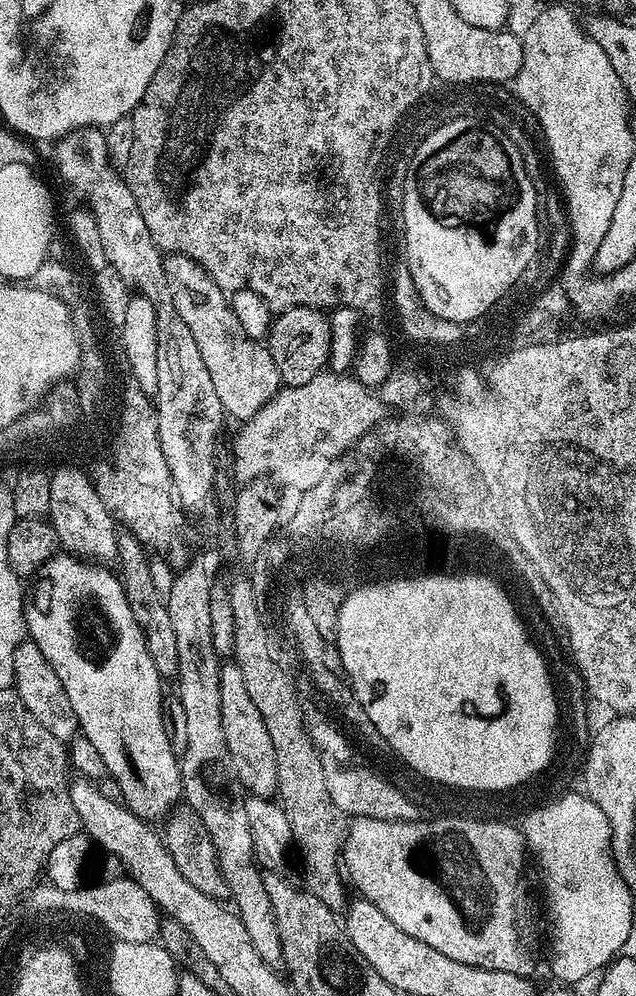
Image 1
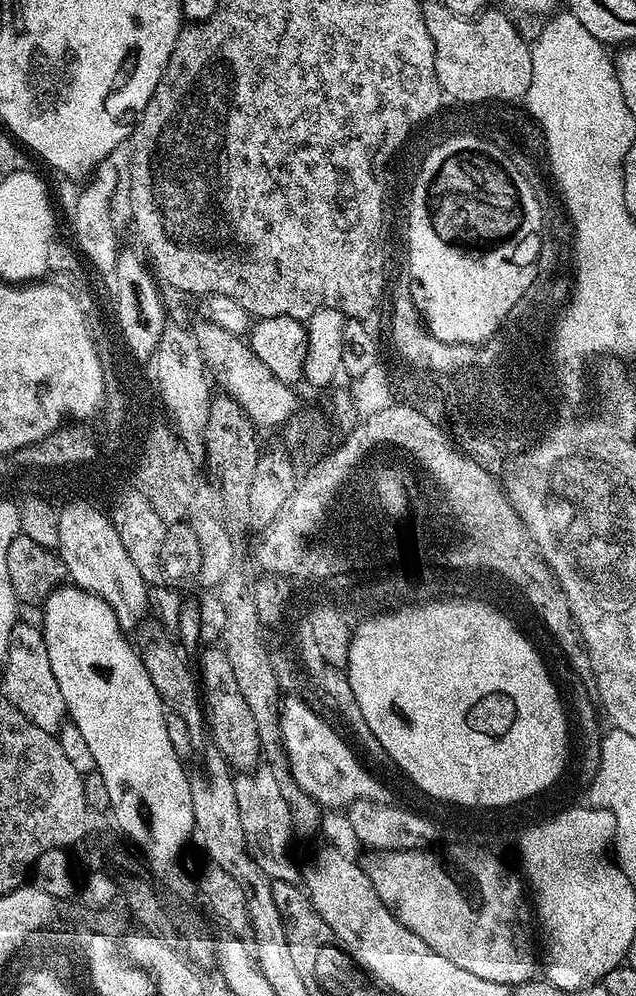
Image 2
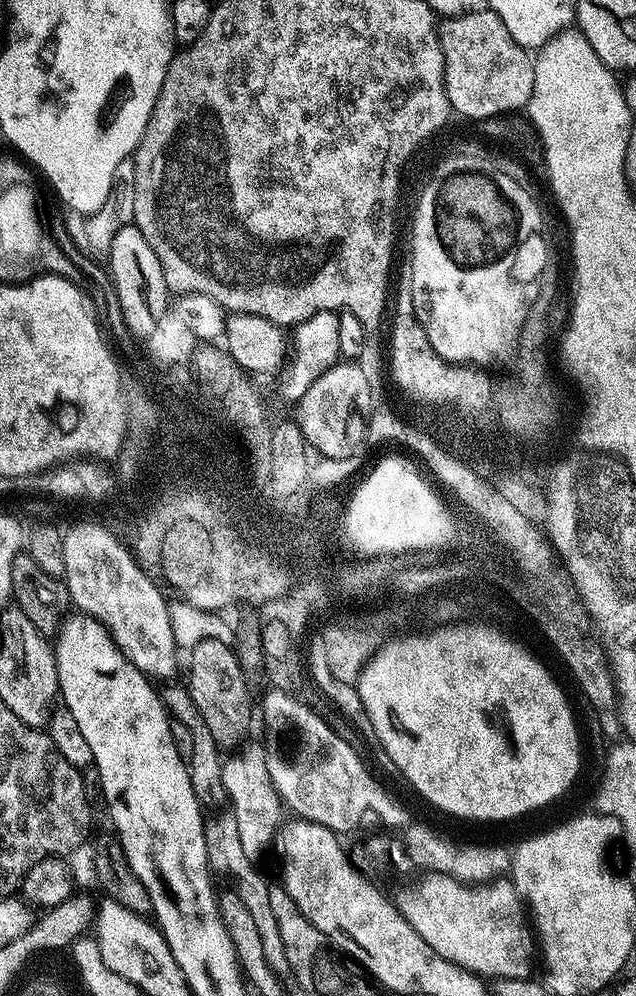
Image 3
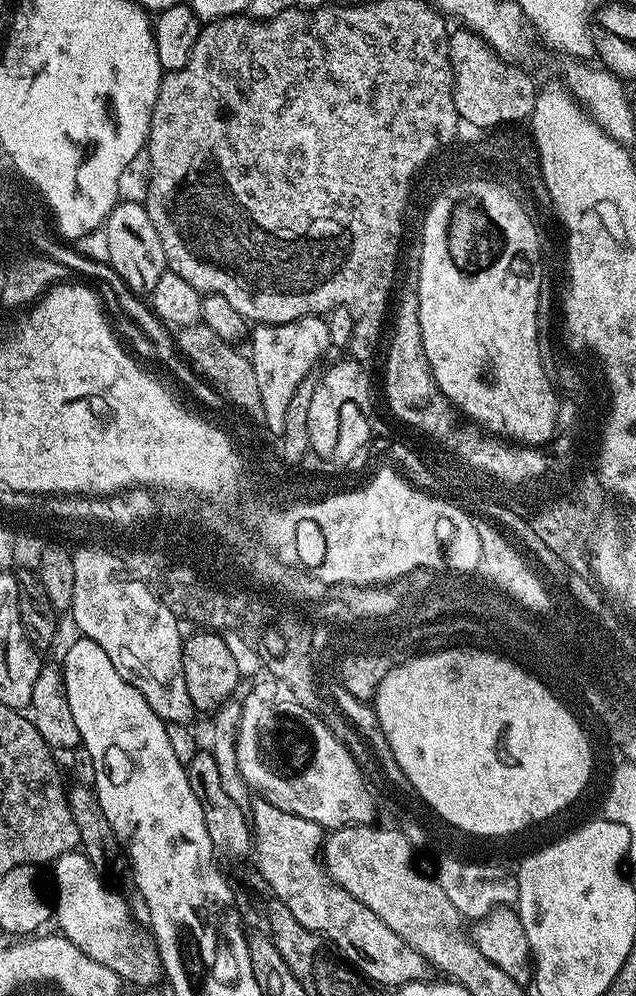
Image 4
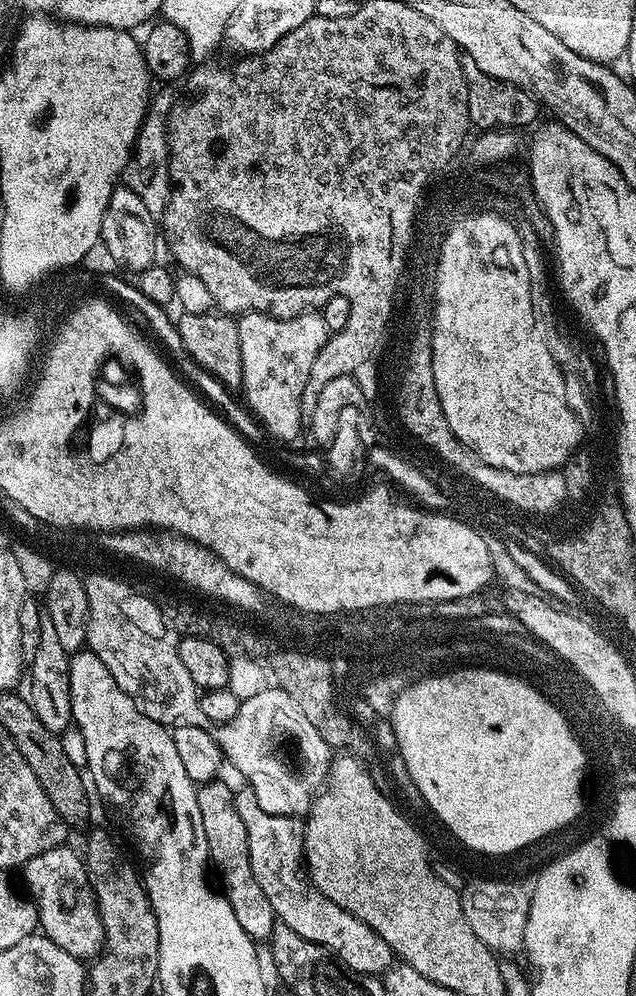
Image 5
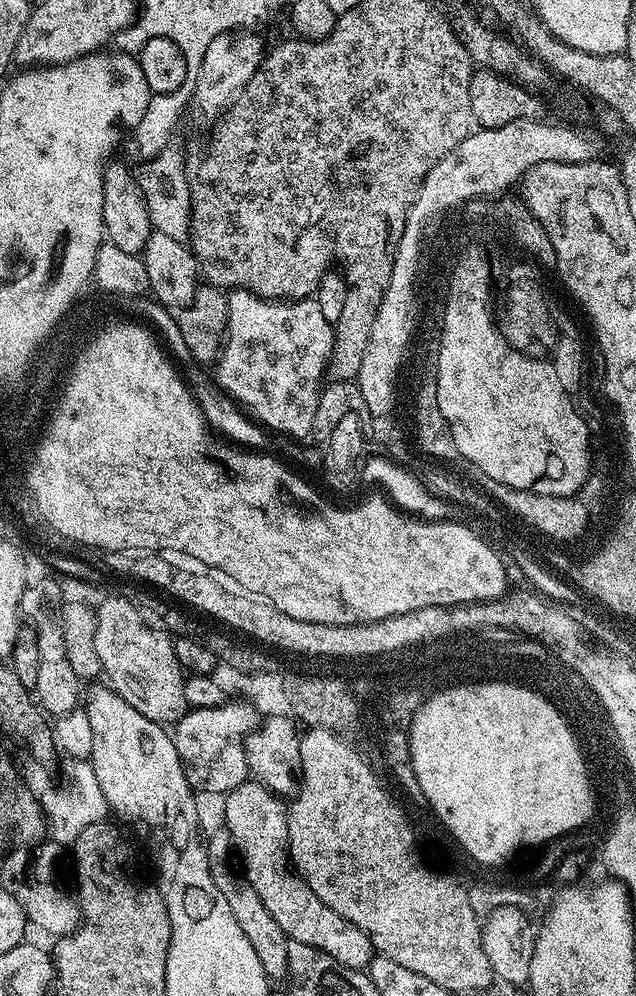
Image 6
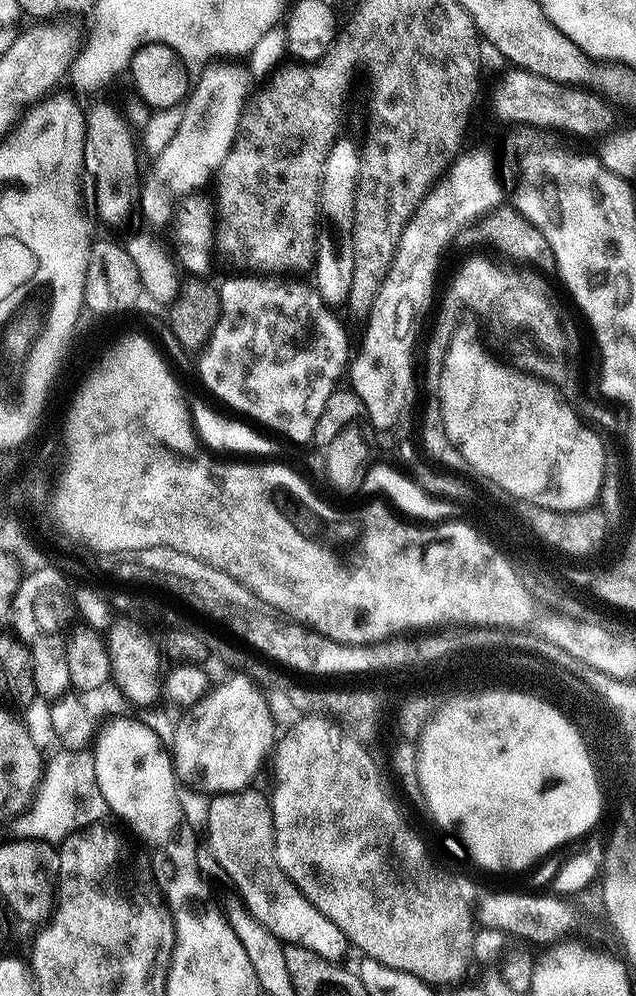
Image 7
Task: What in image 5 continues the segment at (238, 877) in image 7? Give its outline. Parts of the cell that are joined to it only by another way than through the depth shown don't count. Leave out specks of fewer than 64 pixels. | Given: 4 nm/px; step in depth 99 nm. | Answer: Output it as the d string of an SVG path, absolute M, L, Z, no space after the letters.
M237 787L235 794L236 809L242 822L246 822L248 861L277 921L290 926L294 934L302 934L302 938L329 948L345 966L356 972L374 977L387 972L394 963L390 946L386 946L386 942L382 942L366 922L330 902L330 898L326 898L326 894L322 894L308 879L304 865L304 820L295 816L266 814L266 810L258 806L258 798L250 787Z

